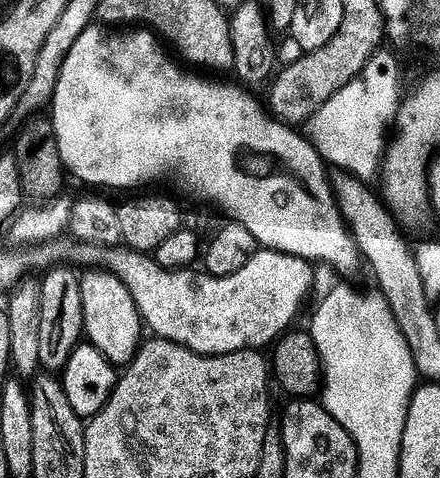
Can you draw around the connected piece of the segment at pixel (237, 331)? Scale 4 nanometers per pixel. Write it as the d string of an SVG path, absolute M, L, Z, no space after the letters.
M80 244L78 248L80 263L87 265L83 267L105 267L106 272L117 275L117 279L121 279L121 283L129 287L129 295L133 295L137 303L144 326L154 336L192 349L194 353L203 353L206 357L246 349L266 350L294 326L291 324L298 319L303 300L310 295L311 288L315 285L312 262L272 249L260 248L259 252L253 255L253 259L249 259L249 263L245 263L245 267L237 271L237 275L211 277L206 271L193 273L195 271L171 272L162 269L150 256L126 247L106 249L97 245Z

